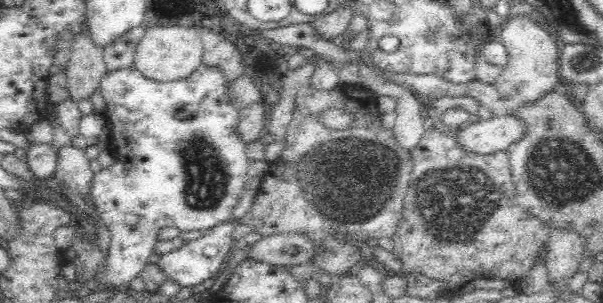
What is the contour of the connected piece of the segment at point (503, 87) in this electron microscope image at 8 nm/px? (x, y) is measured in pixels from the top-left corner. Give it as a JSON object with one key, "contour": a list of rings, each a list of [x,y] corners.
{"contour":[[[515,16],[509,21],[504,21],[499,40],[506,48],[508,61],[494,84],[482,84],[473,80],[465,85],[453,85],[437,73],[418,75],[381,68],[377,68],[375,79],[382,79],[389,84],[404,87],[415,96],[431,97],[435,100],[445,96],[469,96],[487,107],[493,117],[513,116],[519,108],[535,105],[558,88],[560,43],[549,35],[543,22],[538,18],[528,16]]]}

